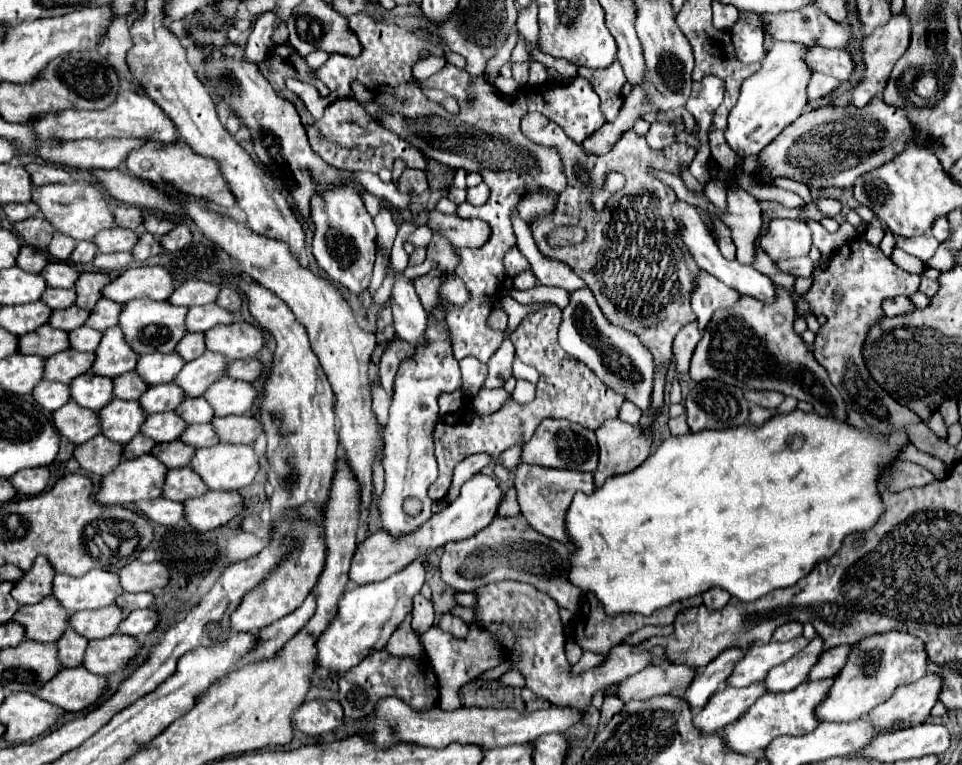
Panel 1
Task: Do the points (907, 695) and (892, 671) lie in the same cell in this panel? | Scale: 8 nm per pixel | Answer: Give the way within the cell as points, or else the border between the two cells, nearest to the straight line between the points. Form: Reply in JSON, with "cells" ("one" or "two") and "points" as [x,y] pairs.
{"cells":"two","points":[[867,717],[876,706],[889,700],[900,686],[913,684],[920,680],[920,678],[923,678],[928,672]]}

